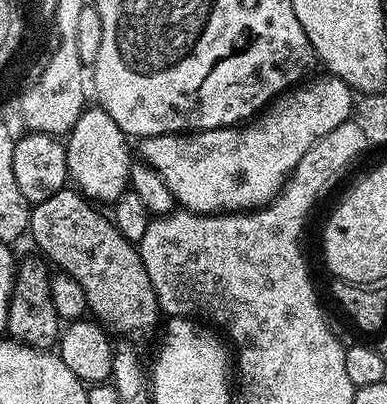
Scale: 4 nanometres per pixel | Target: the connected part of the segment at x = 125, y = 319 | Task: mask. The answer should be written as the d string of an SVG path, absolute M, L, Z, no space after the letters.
M68 187L57 191L45 203L31 206L31 228L29 237L35 240L35 245L40 254L58 272L68 273L77 283L81 283L81 291L85 291L87 308L93 314L94 320L102 323L108 330L116 329L124 333L124 338L147 337L155 328L158 330L161 310L159 300L153 291L153 283L149 283L149 271L145 271L145 263L141 259L138 248L117 231L114 220L110 216L102 217L96 206L88 201L78 189Z

